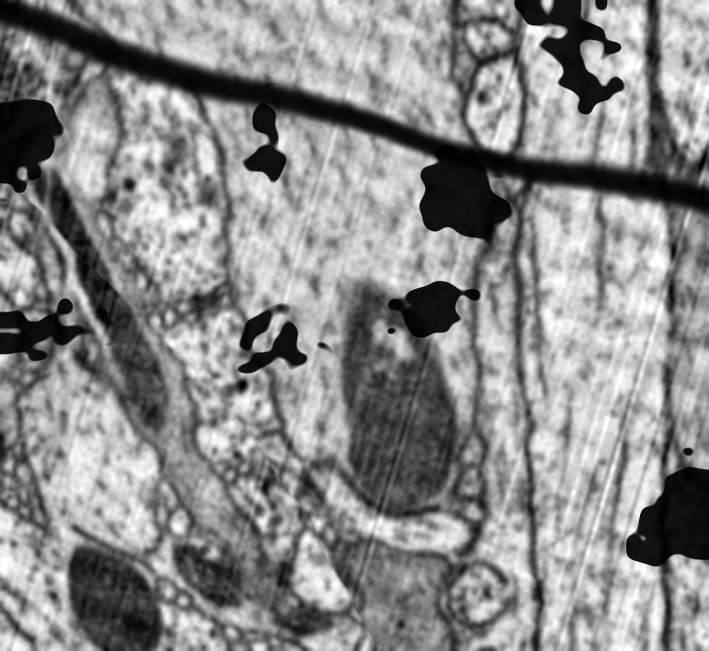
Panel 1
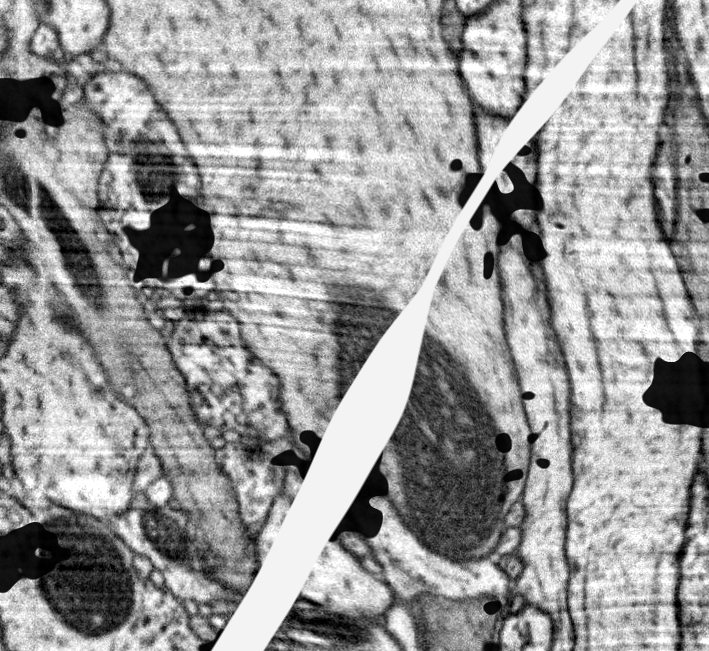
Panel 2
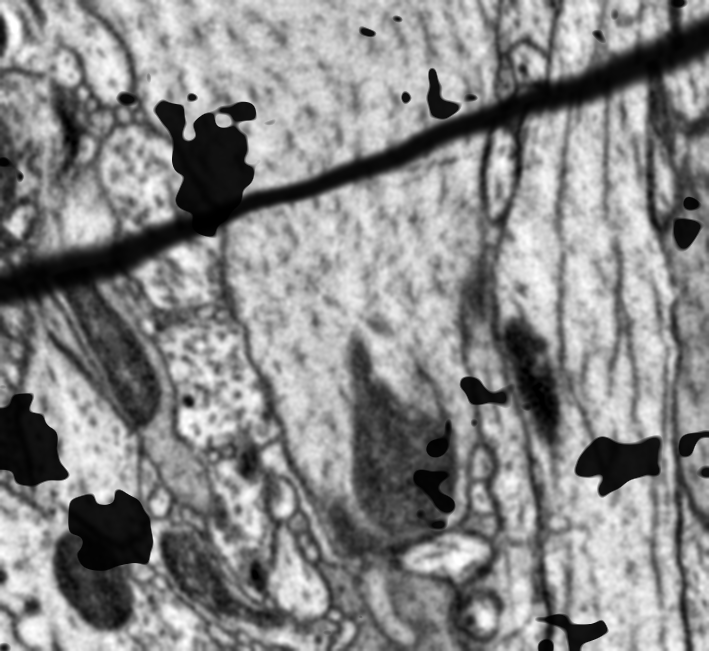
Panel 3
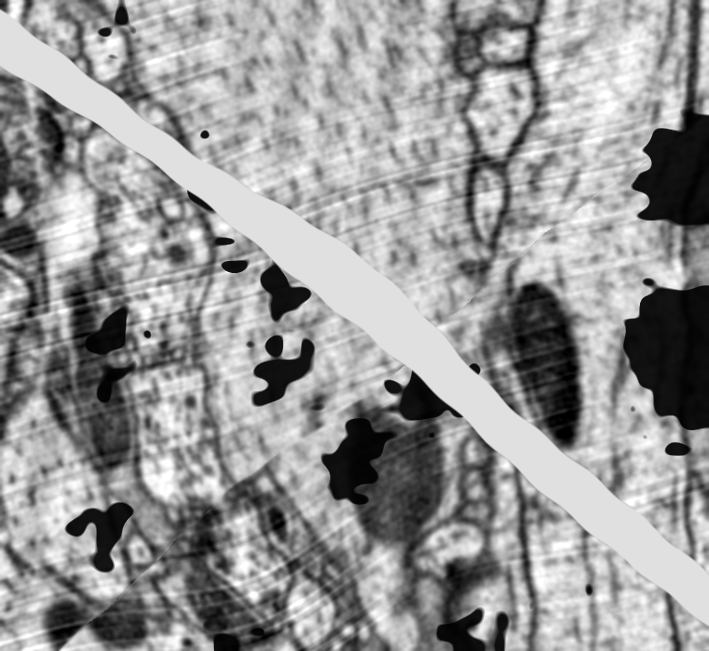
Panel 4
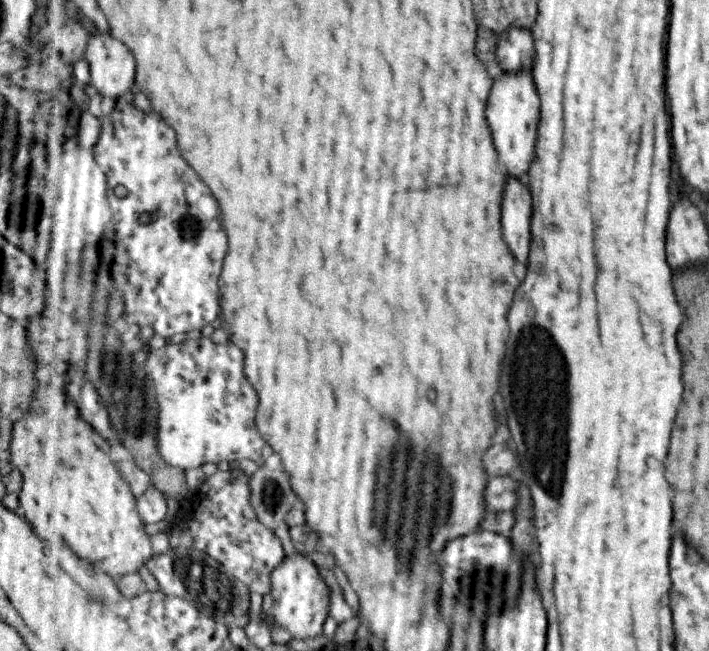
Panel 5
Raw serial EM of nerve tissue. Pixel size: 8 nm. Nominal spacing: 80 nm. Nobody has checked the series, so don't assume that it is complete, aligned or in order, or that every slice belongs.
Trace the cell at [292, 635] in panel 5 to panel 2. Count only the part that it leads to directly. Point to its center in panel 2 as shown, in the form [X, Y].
[333, 579]

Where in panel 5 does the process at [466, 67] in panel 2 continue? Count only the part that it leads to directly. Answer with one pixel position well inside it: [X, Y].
[515, 109]

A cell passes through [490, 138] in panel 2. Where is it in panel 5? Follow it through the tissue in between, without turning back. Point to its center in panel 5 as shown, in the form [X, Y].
[518, 202]

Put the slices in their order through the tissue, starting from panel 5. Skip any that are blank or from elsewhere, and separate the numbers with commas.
5, 4, 3, 1, 2

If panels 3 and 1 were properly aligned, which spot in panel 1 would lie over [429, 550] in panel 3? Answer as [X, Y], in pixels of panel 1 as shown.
[427, 531]

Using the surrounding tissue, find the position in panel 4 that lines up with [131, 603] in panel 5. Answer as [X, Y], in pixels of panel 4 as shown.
[148, 624]

